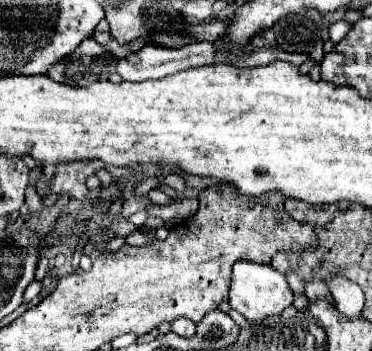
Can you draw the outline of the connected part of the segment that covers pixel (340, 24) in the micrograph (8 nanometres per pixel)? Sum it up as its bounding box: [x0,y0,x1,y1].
[330,21,352,43]

